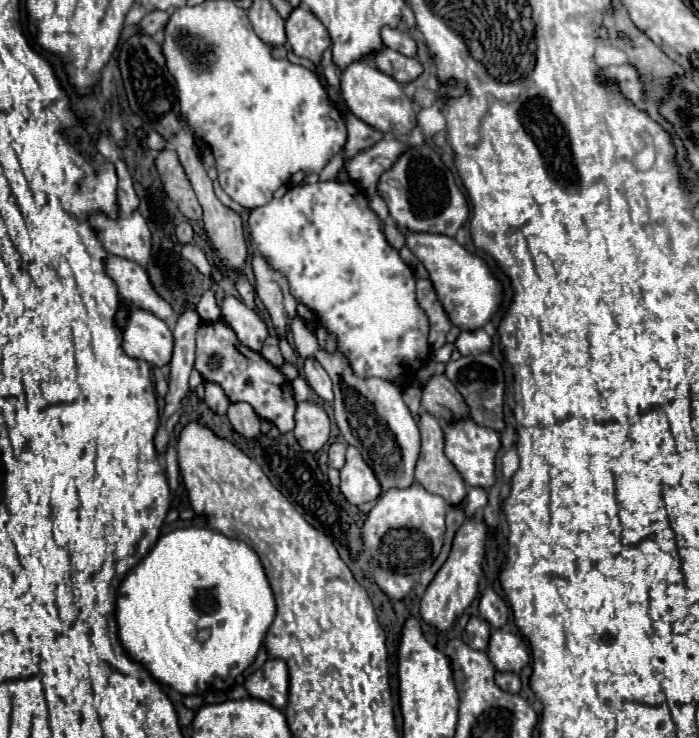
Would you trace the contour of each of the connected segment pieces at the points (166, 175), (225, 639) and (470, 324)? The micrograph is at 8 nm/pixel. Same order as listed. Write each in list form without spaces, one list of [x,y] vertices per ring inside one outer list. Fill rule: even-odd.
[[[164,148],[156,156],[156,170],[160,174],[160,180],[164,184],[164,190],[170,200],[174,200],[180,208],[180,212],[192,220],[198,222],[202,218],[202,208],[196,200],[196,194],[184,174],[184,168],[178,162],[178,156],[172,148]]]
[[[206,526],[180,528],[160,536],[150,554],[126,574],[116,604],[118,636],[130,658],[180,694],[204,694],[212,688],[224,690],[232,686],[234,678],[254,662],[274,614],[274,594],[258,554],[242,540],[228,538]]]
[[[404,232],[408,248],[418,256],[418,260],[430,272],[430,280],[442,302],[444,310],[448,312],[454,326],[460,330],[474,330],[486,326],[496,310],[502,304],[502,282],[494,278],[490,266],[476,254],[468,252],[460,246],[454,238],[444,234],[416,234]]]

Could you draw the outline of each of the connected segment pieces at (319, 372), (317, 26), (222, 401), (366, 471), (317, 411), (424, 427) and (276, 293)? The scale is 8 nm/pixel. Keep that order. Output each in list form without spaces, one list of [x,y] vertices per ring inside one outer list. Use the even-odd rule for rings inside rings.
[[[306,358],[304,360],[304,374],[306,374],[306,380],[310,384],[310,388],[324,400],[332,400],[334,394],[332,394],[332,382],[330,382],[330,376],[326,374],[326,370],[318,364],[318,360],[314,358]]]
[[[298,6],[286,18],[286,36],[294,54],[312,60],[320,72],[320,56],[330,46],[330,38],[322,22],[310,10]]]
[[[208,382],[208,384],[206,384],[206,404],[208,404],[214,412],[218,412],[218,414],[226,414],[230,400],[228,400],[228,396],[224,394],[224,390],[222,390],[220,384],[214,384],[214,382]]]
[[[348,446],[346,464],[340,470],[340,480],[340,492],[350,504],[356,506],[376,500],[382,492],[372,468],[362,460],[360,452],[354,446]]]
[[[300,402],[294,414],[294,438],[304,452],[318,452],[330,436],[330,418],[320,404]]]
[[[420,414],[418,428],[422,434],[422,450],[416,464],[416,482],[428,492],[442,496],[450,506],[462,504],[466,498],[466,484],[462,476],[444,456],[444,432],[432,414]]]
[[[256,254],[252,258],[252,268],[254,268],[254,276],[256,276],[256,294],[262,300],[262,304],[266,306],[266,310],[270,312],[270,318],[272,318],[272,324],[274,324],[278,336],[284,338],[286,330],[290,326],[290,320],[294,320],[294,316],[296,316],[298,302],[290,294],[286,278],[280,272],[272,270],[270,264],[266,262],[266,258]]]

